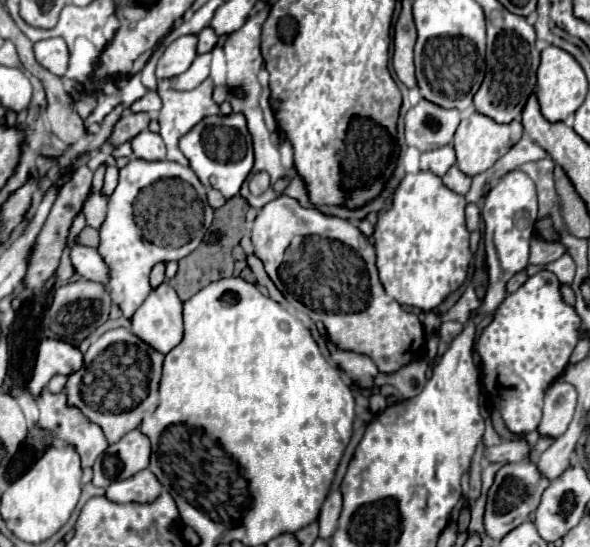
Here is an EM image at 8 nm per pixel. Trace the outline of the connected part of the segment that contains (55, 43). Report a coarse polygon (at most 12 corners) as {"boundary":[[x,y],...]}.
{"boundary":[[46,39],[34,45],[36,61],[64,75],[68,47],[64,39]]}

